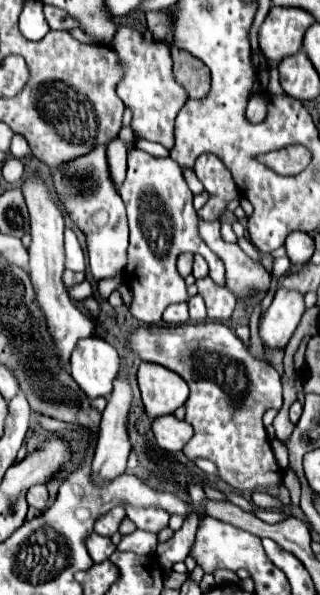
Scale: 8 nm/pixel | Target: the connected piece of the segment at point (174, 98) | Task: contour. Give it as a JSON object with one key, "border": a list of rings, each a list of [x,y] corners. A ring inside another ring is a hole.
{"border":[[[119,27],[113,39],[113,49],[117,51],[119,59],[125,65],[125,77],[117,85],[117,95],[121,97],[125,107],[131,109],[133,133],[137,137],[161,143],[163,147],[171,149],[173,147],[173,123],[175,123],[179,109],[187,101],[187,93],[173,79],[169,47],[163,43],[155,43],[155,41],[151,43],[143,41],[143,35],[133,27]]]}

